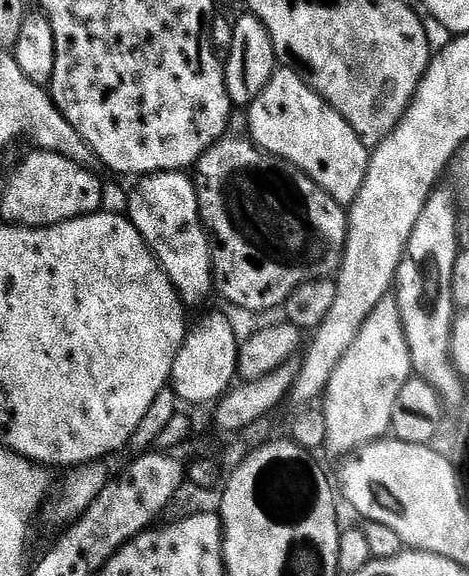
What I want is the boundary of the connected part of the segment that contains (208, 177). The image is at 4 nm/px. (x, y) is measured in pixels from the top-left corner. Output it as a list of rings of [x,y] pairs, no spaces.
[[[223,137],[209,146],[192,170],[194,191],[198,194],[198,215],[203,227],[218,237],[212,242],[214,290],[224,301],[242,310],[274,310],[277,306],[279,309],[285,307],[289,291],[274,288],[271,278],[264,274],[295,276],[294,280],[300,284],[331,277],[342,265],[348,214],[336,200],[327,198],[307,174],[287,168],[282,159],[267,156],[245,137],[230,137]]]

